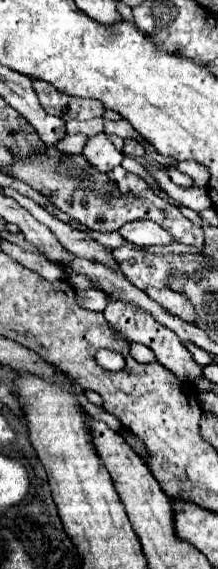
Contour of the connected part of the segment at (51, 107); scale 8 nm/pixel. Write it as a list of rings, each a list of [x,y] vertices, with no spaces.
[[[33,79],[33,89],[35,89],[43,109],[49,115],[55,115],[63,121],[69,121],[69,119],[87,121],[93,117],[103,117],[105,107],[97,99],[79,99],[79,97],[65,95],[61,91],[57,91],[51,83],[41,81],[41,79]]]

